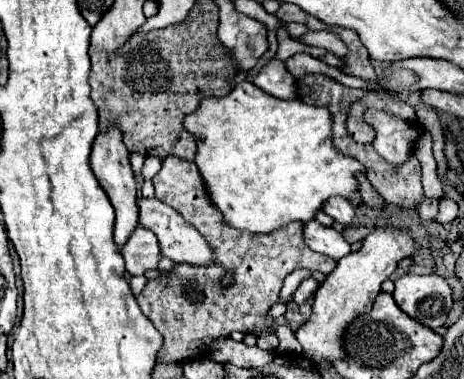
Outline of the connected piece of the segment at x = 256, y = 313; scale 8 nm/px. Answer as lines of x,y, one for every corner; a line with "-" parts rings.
165,157
161,161
161,171
153,177
153,187
155,197
179,211
179,215
207,239
215,253
215,265
199,267
175,263
171,273
165,271
159,279
147,281
141,295
137,295
143,315
153,321
159,333
163,333
163,349
157,353
159,363
181,363
207,357
211,341
227,337
231,331
257,335
273,323
273,319
267,317
267,311
277,303
283,279
291,271
313,267
313,271
329,275
337,265
331,257
307,249
301,241
299,221
263,235
227,227
221,221
221,213
207,199
197,165
191,161

